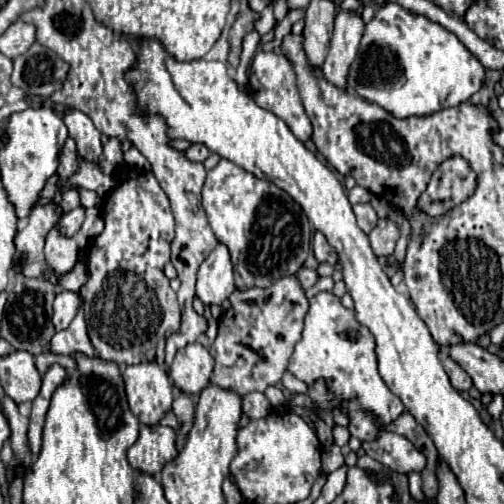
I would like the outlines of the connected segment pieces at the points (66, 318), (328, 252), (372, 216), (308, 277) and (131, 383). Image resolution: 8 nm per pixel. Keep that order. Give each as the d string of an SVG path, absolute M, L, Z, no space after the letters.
M66 290L58 292L54 300L54 316L52 316L56 332L66 330L70 326L70 322L76 316L76 310L78 310L78 294L66 292Z
M316 232L312 246L314 246L314 256L316 256L318 262L330 262L330 264L336 264L336 262L338 262L338 256L336 256L336 252L330 248L328 240L324 238L324 234Z
M356 204L354 206L354 214L356 214L356 220L358 220L358 226L368 234L376 222L378 222L378 216L374 212L374 208L370 204Z
M302 268L302 270L296 274L296 278L300 280L300 286L302 286L304 290L308 290L308 288L312 288L312 286L316 284L316 280L318 280L318 274L316 274L316 270Z
M148 362L124 370L126 396L130 410L144 426L158 424L172 410L174 390L162 366Z

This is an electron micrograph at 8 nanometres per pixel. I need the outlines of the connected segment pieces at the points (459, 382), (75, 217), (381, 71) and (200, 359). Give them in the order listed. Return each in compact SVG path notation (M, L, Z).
M446 358L446 360L444 360L444 370L446 370L448 378L450 378L450 384L452 384L458 392L468 392L468 390L470 390L470 386L472 386L470 376L468 376L454 360Z
M80 206L80 208L68 212L68 214L64 214L64 216L60 218L60 234L66 236L66 238L74 236L74 234L80 230L82 222L84 222L84 208Z
M384 2L364 28L346 90L404 120L458 106L470 100L482 84L484 66L450 30L396 2Z
M194 342L176 352L174 362L170 366L170 378L178 390L184 390L184 394L190 396L198 394L210 384L212 370L214 358L202 344Z

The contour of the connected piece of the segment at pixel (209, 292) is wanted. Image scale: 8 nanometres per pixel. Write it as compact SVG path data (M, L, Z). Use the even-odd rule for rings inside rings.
M218 244L198 270L196 296L204 306L220 306L234 292L234 272L228 248Z

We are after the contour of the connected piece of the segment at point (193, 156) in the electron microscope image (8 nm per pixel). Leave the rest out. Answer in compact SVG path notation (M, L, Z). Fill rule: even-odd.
M192 144L188 150L186 150L186 156L190 160L196 160L196 162L204 162L212 152L204 146L204 144Z

